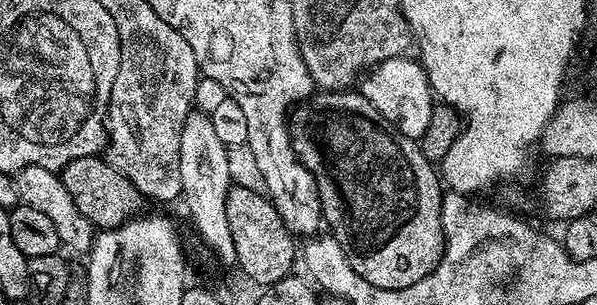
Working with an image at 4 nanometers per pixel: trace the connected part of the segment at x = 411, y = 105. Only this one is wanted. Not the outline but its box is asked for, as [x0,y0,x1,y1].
[357,56,437,140]

